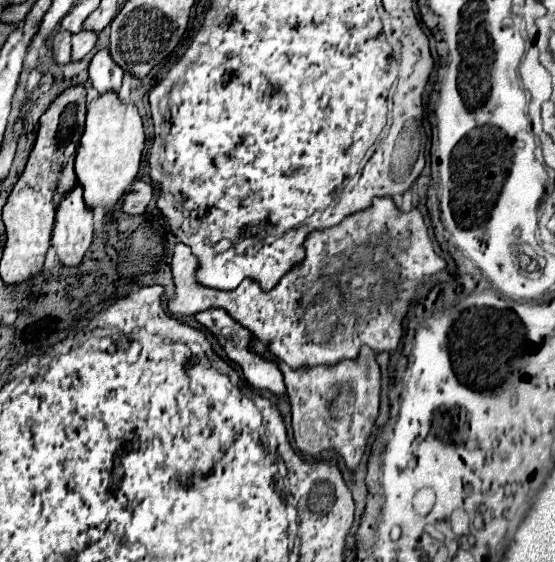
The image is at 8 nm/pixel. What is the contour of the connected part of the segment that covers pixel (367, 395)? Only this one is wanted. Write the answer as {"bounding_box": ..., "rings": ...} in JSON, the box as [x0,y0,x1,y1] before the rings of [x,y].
{"bounding_box":[248,339,380,469],"rings":[[[252,339],[248,349],[280,365],[288,401],[292,407],[292,429],[296,447],[306,455],[318,455],[326,449],[332,449],[344,457],[350,469],[356,469],[378,417],[380,367],[374,359],[374,351],[364,345],[360,347],[356,359],[342,359],[334,365],[290,369],[268,349],[266,343],[258,339]]]}

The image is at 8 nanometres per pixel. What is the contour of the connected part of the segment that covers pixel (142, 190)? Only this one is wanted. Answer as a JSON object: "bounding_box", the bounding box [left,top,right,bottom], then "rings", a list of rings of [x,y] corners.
{"bounding_box":[122,179,154,215],"rings":[[[136,179],[136,183],[132,183],[132,189],[128,189],[122,199],[122,211],[128,215],[144,213],[152,195],[154,195],[154,187],[150,183],[142,183],[140,179]]]}

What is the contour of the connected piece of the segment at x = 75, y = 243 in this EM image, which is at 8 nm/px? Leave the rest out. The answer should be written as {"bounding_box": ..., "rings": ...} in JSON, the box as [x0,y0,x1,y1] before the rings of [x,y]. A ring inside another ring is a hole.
{"bounding_box":[52,185,94,267],"rings":[[[76,185],[56,209],[56,227],[52,229],[52,247],[58,259],[72,267],[78,265],[88,251],[94,235],[92,209],[84,203],[82,191]]]}

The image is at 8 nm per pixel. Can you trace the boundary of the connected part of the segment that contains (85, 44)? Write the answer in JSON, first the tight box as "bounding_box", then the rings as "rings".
{"bounding_box":[70,31,98,61],"rings":[[[80,31],[76,35],[72,35],[72,59],[70,61],[80,61],[96,43],[98,35],[94,31]]]}

